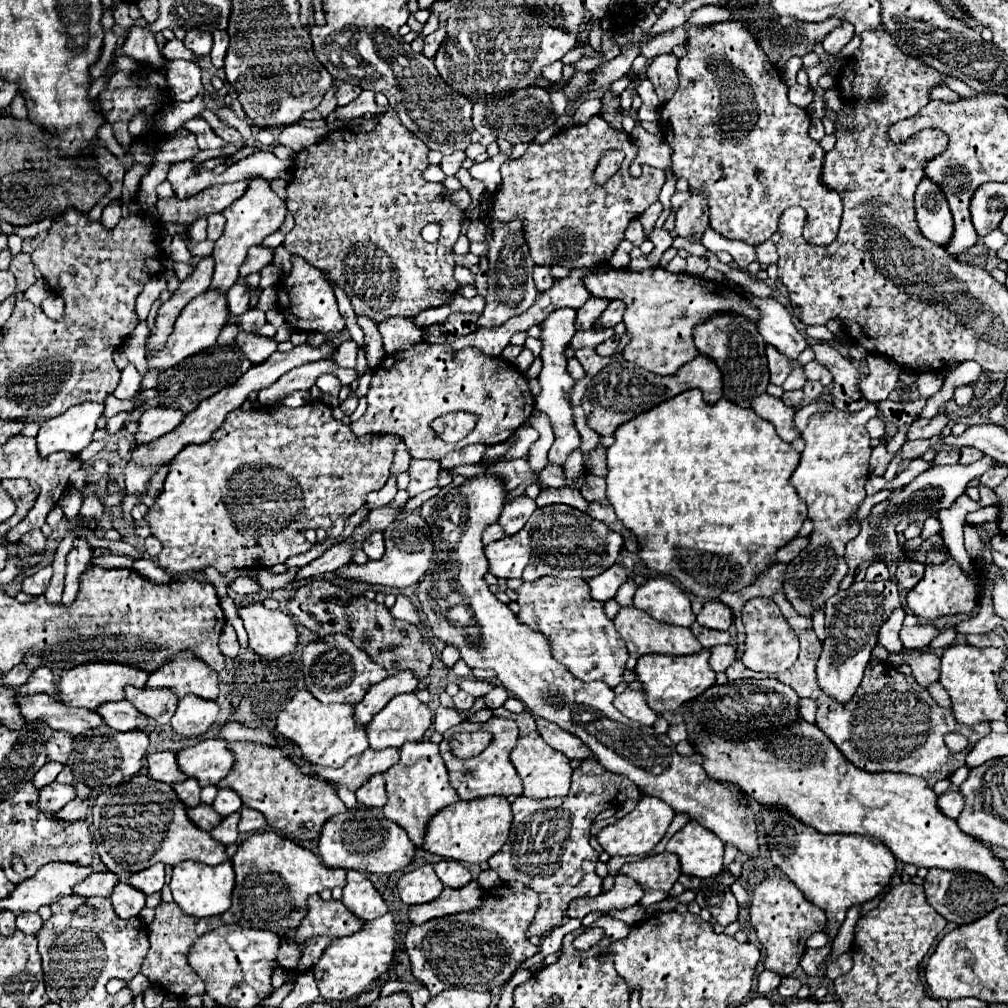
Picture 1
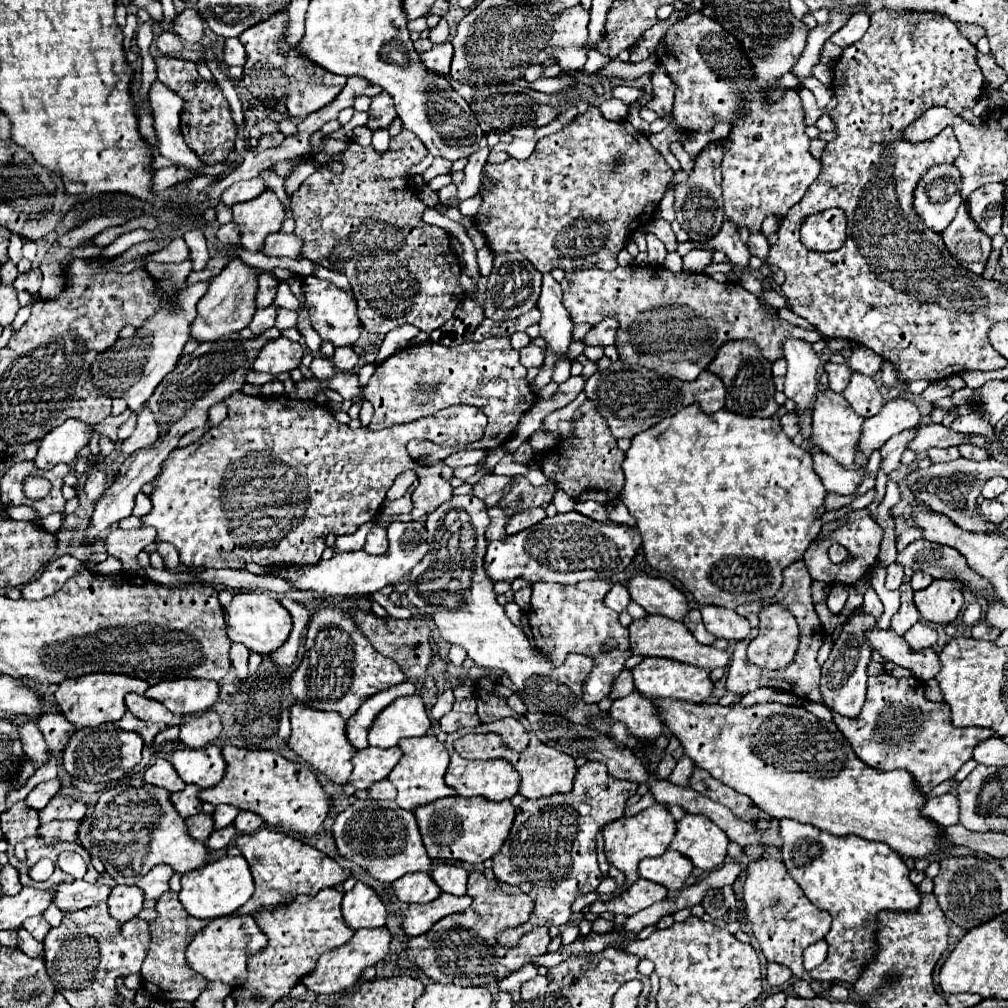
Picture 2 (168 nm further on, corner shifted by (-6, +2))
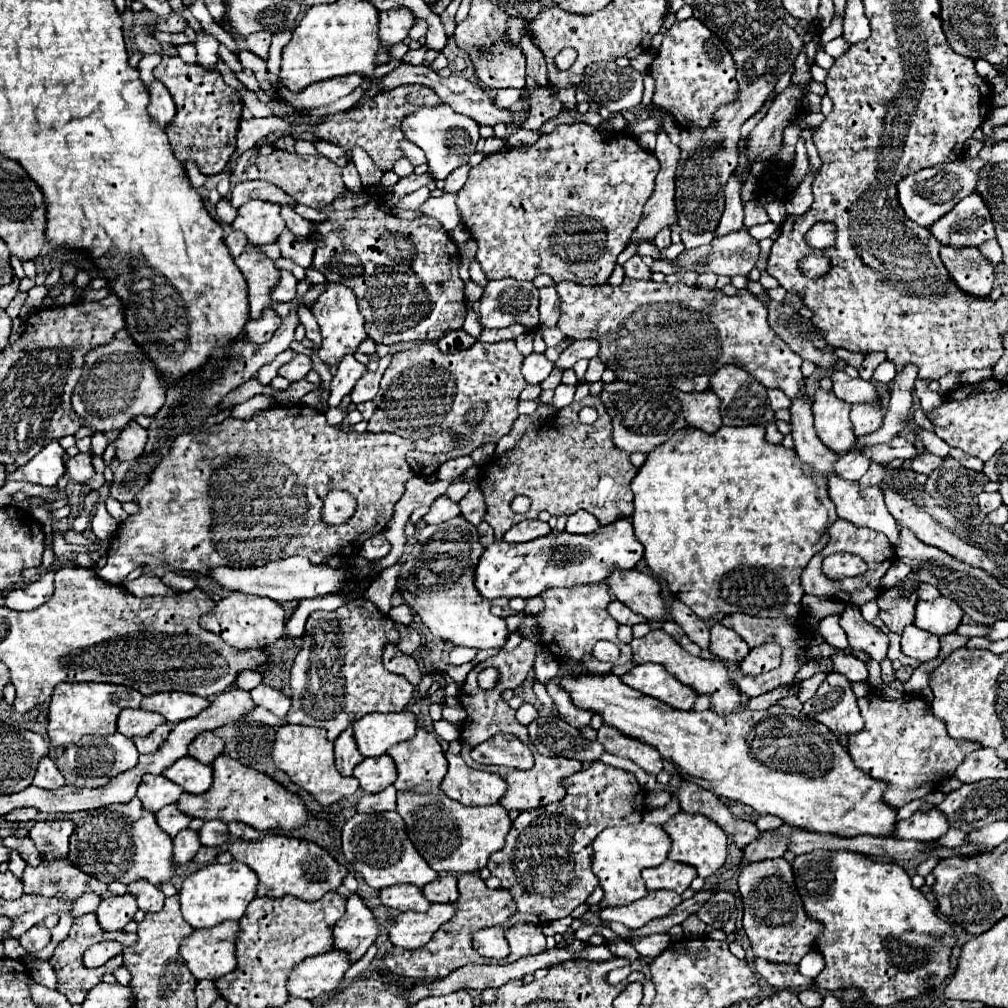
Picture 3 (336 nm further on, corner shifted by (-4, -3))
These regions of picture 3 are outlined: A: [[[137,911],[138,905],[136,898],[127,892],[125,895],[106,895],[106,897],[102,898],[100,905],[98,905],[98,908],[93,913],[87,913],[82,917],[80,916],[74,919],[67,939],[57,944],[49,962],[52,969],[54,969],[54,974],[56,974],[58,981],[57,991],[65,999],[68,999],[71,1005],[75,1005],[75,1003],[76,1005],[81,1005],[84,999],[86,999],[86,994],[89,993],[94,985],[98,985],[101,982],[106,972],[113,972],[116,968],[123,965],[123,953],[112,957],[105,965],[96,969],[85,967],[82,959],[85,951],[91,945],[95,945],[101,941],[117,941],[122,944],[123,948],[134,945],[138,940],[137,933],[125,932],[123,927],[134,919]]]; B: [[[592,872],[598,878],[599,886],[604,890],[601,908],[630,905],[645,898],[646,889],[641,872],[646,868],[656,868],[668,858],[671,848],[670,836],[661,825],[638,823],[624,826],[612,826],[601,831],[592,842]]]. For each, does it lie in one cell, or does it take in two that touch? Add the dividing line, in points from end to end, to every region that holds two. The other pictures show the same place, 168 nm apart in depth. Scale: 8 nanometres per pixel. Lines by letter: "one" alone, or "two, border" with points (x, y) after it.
A: two, border (94, 912), (97, 924), (103, 930), (122, 930)
B: one

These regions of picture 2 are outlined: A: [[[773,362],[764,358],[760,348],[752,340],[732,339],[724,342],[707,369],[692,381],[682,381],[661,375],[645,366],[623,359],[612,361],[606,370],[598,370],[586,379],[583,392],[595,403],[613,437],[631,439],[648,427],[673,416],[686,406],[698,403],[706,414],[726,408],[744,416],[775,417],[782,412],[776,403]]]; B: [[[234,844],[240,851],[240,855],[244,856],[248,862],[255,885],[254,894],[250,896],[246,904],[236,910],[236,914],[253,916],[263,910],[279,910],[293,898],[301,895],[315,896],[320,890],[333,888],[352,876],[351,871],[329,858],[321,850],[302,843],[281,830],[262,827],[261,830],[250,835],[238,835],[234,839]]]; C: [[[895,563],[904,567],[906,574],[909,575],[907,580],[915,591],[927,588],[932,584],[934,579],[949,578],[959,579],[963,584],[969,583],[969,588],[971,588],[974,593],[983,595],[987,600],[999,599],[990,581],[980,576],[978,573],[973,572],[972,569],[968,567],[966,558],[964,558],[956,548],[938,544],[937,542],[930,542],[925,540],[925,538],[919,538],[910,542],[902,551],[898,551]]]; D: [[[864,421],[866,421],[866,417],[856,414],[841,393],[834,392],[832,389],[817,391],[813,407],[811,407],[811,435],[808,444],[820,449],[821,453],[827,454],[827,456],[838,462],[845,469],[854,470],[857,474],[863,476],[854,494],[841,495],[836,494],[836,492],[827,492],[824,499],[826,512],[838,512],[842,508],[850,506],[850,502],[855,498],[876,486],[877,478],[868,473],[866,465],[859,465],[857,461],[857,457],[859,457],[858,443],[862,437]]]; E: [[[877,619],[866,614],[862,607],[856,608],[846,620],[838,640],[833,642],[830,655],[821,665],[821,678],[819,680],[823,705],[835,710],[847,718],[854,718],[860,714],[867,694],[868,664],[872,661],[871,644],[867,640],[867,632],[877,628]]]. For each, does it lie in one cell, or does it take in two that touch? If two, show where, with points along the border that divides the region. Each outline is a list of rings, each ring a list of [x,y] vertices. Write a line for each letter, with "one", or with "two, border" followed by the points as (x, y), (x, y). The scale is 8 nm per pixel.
A: two, border (707, 369), (718, 376), (724, 386), (725, 407)
B: one
C: two, border (908, 574), (920, 570), (926, 571), (935, 578)
D: one
E: one

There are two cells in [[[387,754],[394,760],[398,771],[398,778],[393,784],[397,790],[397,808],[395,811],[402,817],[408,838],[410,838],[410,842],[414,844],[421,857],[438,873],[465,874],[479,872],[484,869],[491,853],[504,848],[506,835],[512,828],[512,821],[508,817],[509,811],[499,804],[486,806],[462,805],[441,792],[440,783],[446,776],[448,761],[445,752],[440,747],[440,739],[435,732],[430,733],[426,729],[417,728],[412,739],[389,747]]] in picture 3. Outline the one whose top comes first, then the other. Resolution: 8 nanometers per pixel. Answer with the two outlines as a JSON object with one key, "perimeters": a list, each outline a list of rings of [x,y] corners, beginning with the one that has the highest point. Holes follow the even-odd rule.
{"perimeters":[[[[417,728],[412,739],[389,747],[387,754],[392,757],[397,767],[398,778],[396,778],[396,782],[393,784],[396,790],[433,795],[441,793],[440,783],[446,776],[448,761],[445,752],[440,747],[440,739],[435,732],[430,733],[426,729]]],[[[397,790],[396,810],[402,817],[408,838],[422,858],[438,873],[474,873],[486,867],[491,853],[504,848],[505,838],[512,828],[509,811],[502,805],[467,806],[450,799],[445,793],[439,795]]]]}

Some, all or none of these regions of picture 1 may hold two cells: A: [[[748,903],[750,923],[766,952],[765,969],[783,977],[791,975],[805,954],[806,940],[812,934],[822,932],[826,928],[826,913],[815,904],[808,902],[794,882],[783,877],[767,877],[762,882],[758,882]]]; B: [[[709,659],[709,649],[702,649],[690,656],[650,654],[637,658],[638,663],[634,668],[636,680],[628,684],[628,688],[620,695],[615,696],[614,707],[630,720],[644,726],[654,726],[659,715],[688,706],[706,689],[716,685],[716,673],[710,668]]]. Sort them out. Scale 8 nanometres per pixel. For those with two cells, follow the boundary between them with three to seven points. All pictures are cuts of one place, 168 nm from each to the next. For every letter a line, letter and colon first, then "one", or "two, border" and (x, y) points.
A: one
B: two, border (637, 678), (641, 684), (645, 702), (658, 715)

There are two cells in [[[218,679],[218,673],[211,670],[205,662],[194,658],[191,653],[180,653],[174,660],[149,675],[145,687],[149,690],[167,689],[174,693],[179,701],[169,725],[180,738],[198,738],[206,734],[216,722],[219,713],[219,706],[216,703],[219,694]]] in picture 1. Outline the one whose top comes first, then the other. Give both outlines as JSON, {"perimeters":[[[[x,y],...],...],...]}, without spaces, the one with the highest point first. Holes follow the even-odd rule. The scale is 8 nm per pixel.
{"perimeters":[[[[180,653],[171,662],[162,665],[145,684],[149,690],[167,689],[182,699],[193,695],[203,700],[216,701],[218,673],[191,653]]],[[[188,695],[179,699],[169,725],[180,738],[198,738],[215,724],[218,713],[216,701]]]]}

